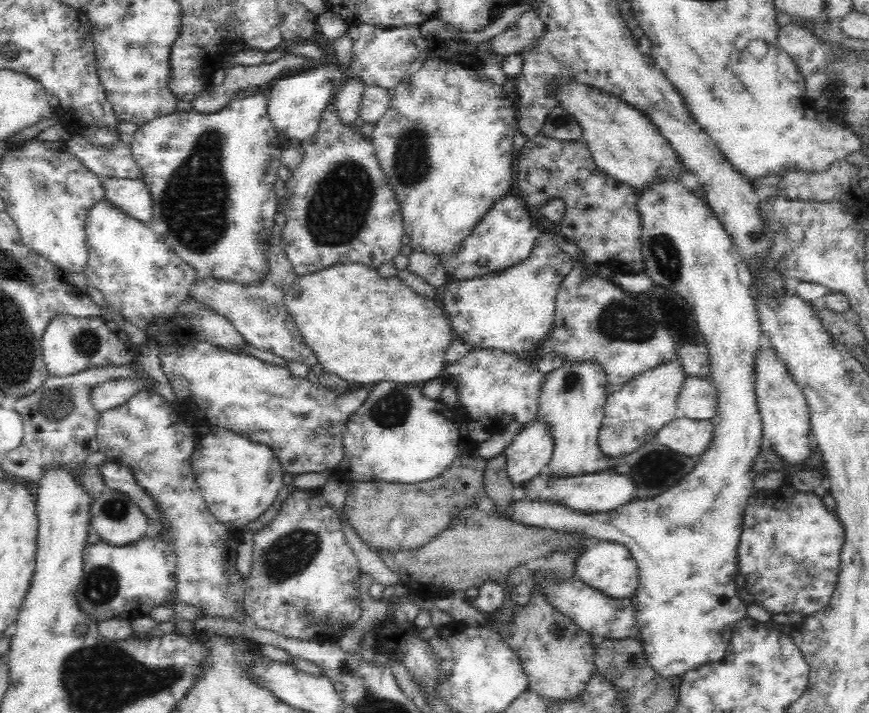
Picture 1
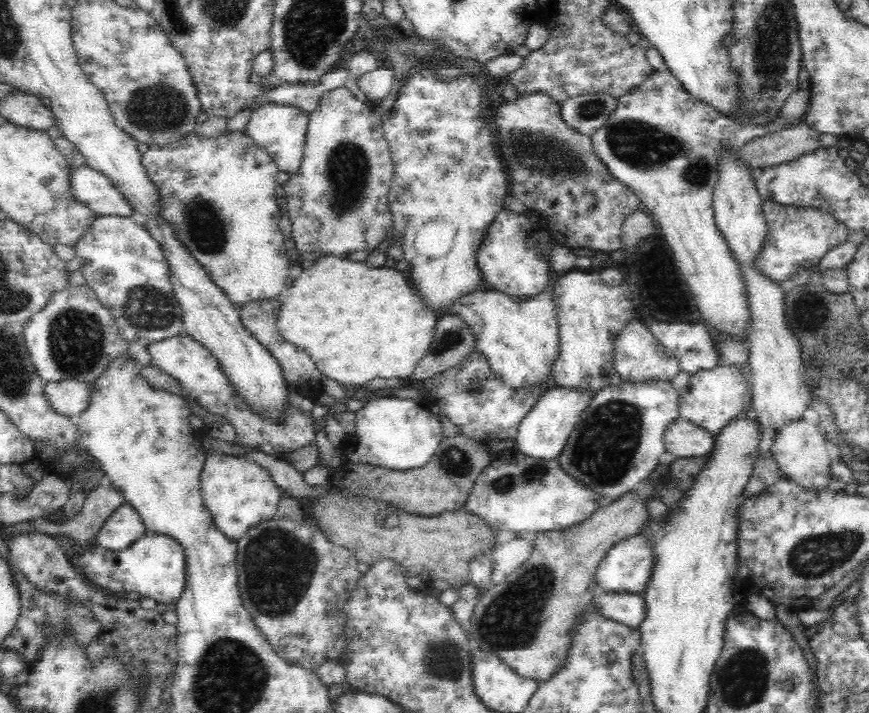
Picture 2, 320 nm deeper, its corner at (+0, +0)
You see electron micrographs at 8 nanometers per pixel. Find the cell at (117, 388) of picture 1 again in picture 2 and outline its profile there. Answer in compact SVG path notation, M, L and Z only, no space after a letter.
M77 380L44 383L44 395L59 416L79 416L88 407L90 385Z

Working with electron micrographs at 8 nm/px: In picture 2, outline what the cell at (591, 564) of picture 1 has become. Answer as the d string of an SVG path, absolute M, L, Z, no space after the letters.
M640 534L616 544L600 561L596 573L597 585L606 593L642 593L648 586L656 564L656 549L650 537Z

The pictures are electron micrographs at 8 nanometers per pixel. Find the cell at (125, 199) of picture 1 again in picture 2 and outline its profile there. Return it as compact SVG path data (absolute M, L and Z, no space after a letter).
M86 165L71 168L70 193L74 200L84 204L97 217L129 217L133 213L120 189L103 173Z

